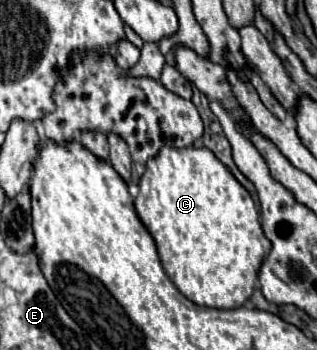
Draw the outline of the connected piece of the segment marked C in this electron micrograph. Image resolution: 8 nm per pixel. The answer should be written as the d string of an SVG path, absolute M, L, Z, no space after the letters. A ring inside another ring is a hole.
M163 146L147 160L135 210L157 242L167 276L183 296L207 308L239 308L251 298L271 242L263 234L251 194L209 148Z

